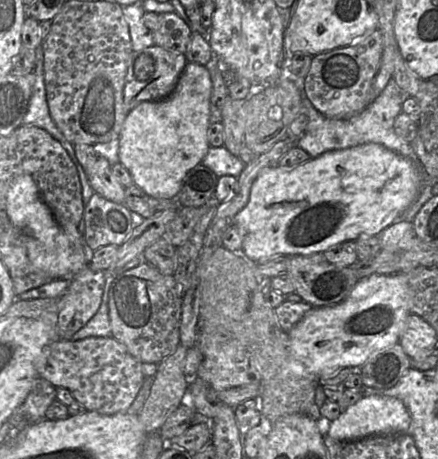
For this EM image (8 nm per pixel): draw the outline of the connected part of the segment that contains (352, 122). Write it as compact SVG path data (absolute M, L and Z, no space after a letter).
M287 72L287 76L300 90L302 97L301 113L308 118L306 129L297 140L297 147L304 149L310 158L317 157L329 150L345 149L365 143L377 143L386 148L412 159L418 164L412 143L405 141L394 130L396 117L403 112L402 105L408 97L396 84L393 77L389 80L380 95L373 100L361 113L349 119L331 119L320 114L307 99L304 91L304 79Z

